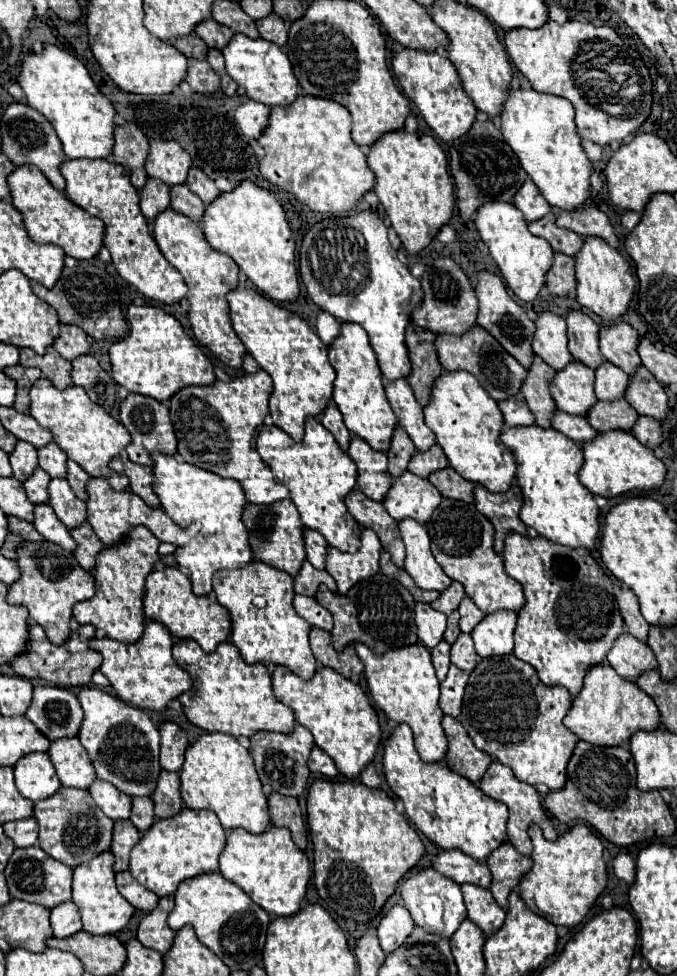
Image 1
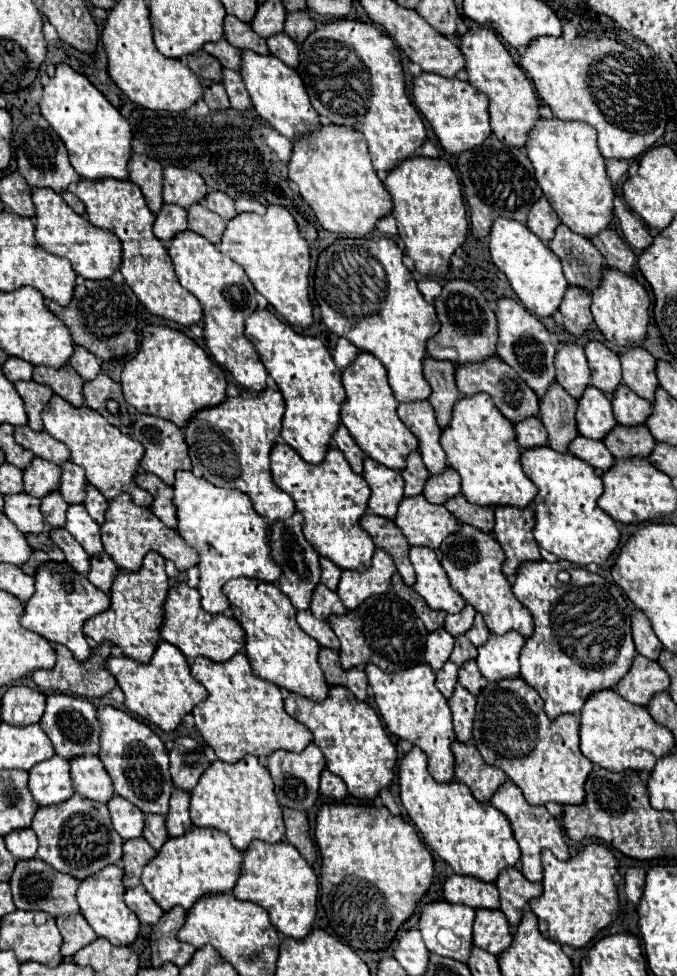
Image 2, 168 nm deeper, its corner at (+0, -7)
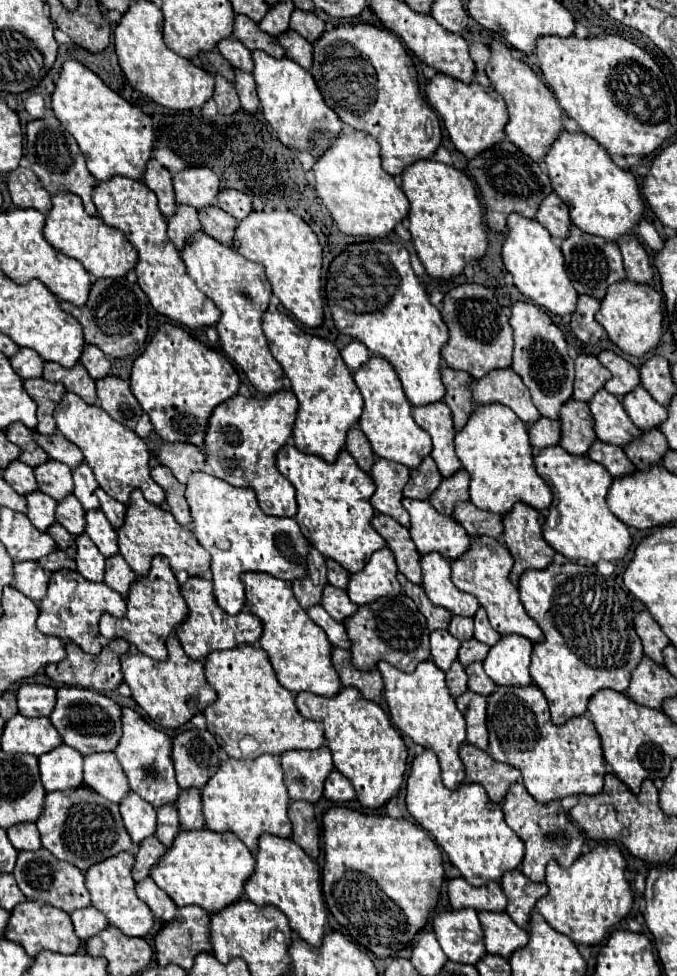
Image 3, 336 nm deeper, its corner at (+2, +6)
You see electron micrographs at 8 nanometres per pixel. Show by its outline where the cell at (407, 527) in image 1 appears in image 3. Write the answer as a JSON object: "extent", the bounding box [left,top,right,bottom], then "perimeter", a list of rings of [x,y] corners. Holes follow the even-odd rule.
{"extent":[421,553,479,617],"perimeter":[[[425,553],[421,555],[421,569],[423,569],[421,587],[425,589],[425,595],[433,605],[441,605],[453,615],[465,617],[475,615],[479,603],[473,595],[459,591],[451,583],[451,569],[447,559],[443,559],[437,553]]]}

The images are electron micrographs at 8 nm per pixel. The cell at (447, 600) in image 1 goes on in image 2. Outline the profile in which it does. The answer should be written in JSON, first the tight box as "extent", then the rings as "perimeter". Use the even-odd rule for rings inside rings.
{"extent":[443,604,475,636],"perimeter":[[[467,604],[467,606],[463,608],[463,612],[459,612],[459,614],[447,614],[443,628],[445,628],[451,636],[465,634],[465,632],[471,628],[471,624],[473,624],[473,616],[475,616],[475,610]]]}

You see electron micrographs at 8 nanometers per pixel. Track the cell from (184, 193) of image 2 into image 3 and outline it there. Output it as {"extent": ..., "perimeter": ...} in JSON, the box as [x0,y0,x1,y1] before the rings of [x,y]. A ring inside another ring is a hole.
{"extent":[173,167,219,209],"perimeter":[[[187,167],[173,175],[177,203],[187,203],[195,209],[215,205],[219,187],[219,177],[207,167]]]}

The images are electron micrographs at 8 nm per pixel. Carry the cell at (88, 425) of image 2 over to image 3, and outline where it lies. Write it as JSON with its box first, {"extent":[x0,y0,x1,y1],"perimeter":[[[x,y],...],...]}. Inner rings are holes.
{"extent":[55,391,165,503],"perimeter":[[[69,391],[63,395],[61,403],[55,407],[55,423],[57,423],[57,429],[81,449],[85,463],[93,469],[97,483],[107,495],[111,495],[121,503],[127,503],[129,491],[133,487],[139,487],[145,493],[147,501],[163,503],[165,493],[149,475],[151,455],[147,449],[147,443],[135,431],[113,421],[105,411],[101,411],[101,407],[89,405],[79,395],[73,395]]]}

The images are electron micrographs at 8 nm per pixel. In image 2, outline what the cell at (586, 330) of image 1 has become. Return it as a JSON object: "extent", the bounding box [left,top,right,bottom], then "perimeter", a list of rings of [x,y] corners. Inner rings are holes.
{"extent":[585,342,623,396],"perimeter":[[[589,342],[585,346],[585,354],[587,354],[591,376],[593,376],[591,384],[601,392],[605,392],[607,396],[613,396],[615,388],[619,388],[619,384],[623,382],[619,356],[601,342]]]}

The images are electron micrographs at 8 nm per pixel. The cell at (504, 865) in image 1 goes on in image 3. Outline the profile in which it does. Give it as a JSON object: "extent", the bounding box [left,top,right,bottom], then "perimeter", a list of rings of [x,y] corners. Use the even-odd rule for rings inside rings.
{"extent":[501,869,547,929],"perimeter":[[[513,869],[501,877],[501,887],[507,897],[507,915],[525,929],[529,923],[529,913],[533,911],[537,899],[541,895],[547,895],[547,885],[533,883],[519,869]]]}

